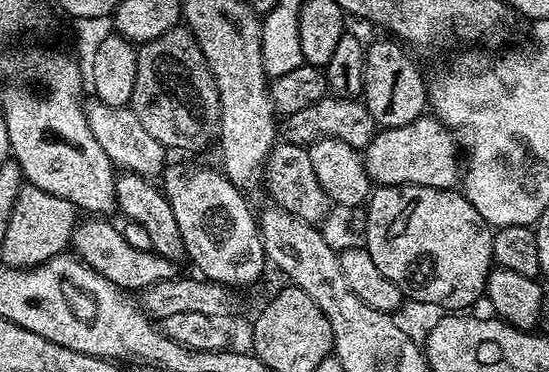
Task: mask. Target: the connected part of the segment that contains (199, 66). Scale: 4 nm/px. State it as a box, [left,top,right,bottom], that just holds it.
[129,27,218,150]

